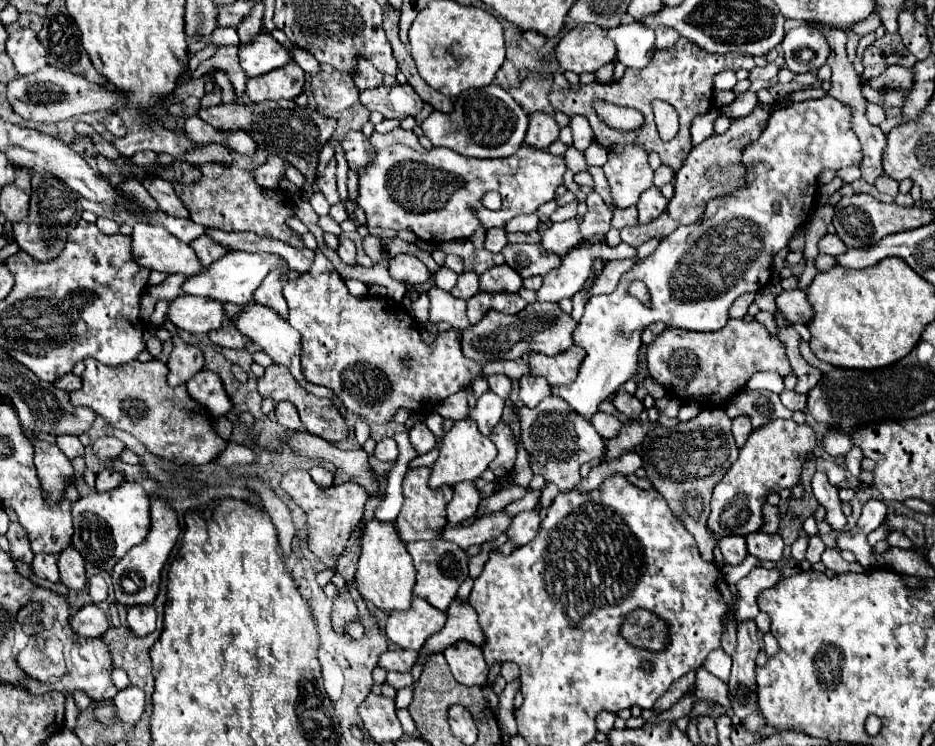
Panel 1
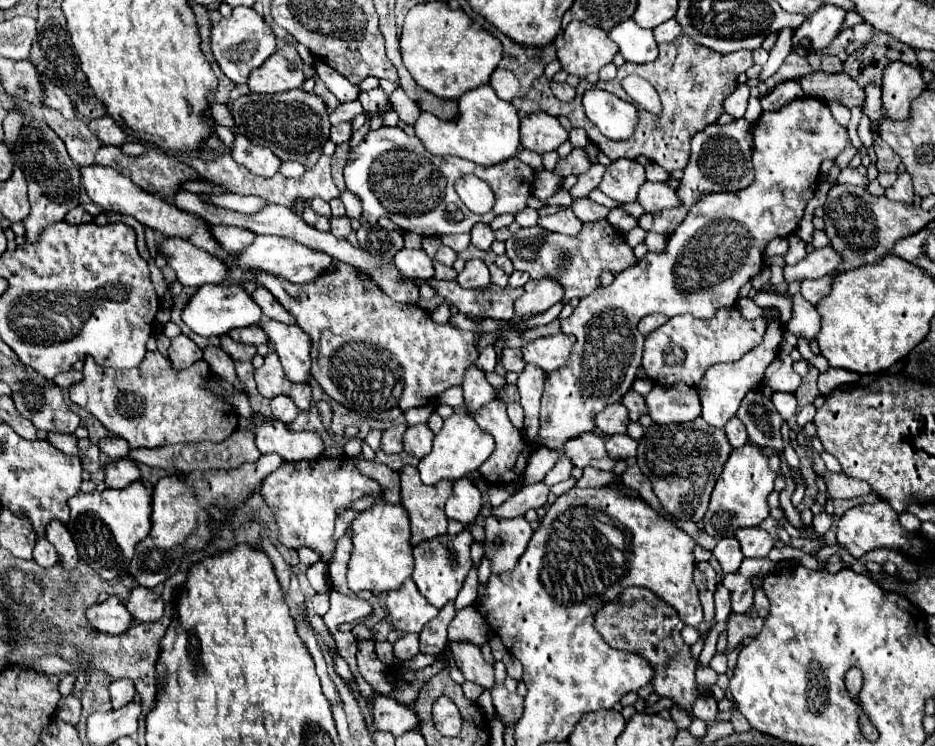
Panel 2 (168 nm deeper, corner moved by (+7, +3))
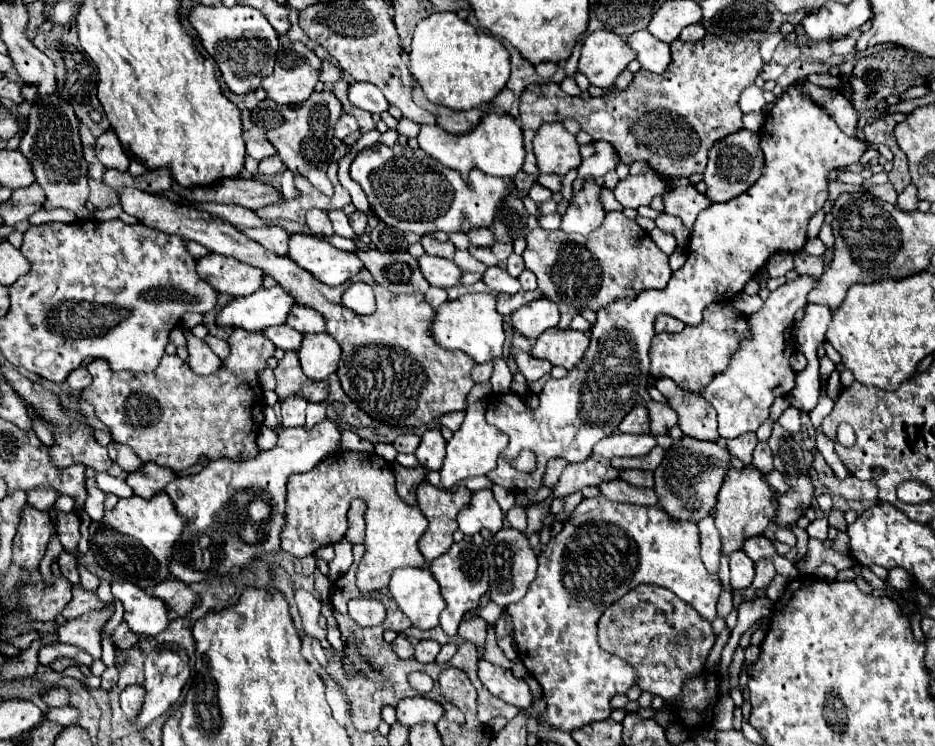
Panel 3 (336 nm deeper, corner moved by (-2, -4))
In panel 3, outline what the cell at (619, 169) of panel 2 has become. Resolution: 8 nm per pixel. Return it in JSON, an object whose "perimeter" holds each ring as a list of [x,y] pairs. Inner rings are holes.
{"perimeter":[[[649,170],[643,176],[627,176],[615,186],[613,194],[623,208],[639,208],[647,206],[655,194],[663,194],[665,184],[657,172]]]}

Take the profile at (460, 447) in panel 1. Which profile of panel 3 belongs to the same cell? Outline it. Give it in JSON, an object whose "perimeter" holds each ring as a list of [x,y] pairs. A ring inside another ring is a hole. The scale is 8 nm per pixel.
{"perimeter":[[[479,400],[475,404],[469,404],[467,414],[465,414],[465,422],[453,434],[453,438],[447,442],[447,456],[445,456],[443,468],[439,470],[441,486],[443,488],[453,488],[457,482],[461,482],[465,478],[485,476],[487,472],[491,472],[497,466],[497,460],[503,452],[503,446],[507,446],[507,436],[499,428],[485,422],[483,402]]]}

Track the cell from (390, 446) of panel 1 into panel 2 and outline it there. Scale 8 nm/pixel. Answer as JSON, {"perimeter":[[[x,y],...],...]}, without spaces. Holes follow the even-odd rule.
{"perimeter":[[[402,423],[402,425],[392,425],[392,427],[388,427],[386,431],[384,431],[384,435],[382,435],[382,445],[380,445],[380,449],[384,451],[384,453],[400,453],[402,451],[402,435],[404,435],[404,431],[406,431],[406,425]]]}

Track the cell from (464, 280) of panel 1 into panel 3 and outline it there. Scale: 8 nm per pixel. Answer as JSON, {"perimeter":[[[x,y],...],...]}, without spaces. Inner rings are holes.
{"perimeter":[[[491,266],[487,268],[485,276],[483,276],[483,282],[497,294],[501,292],[507,292],[507,294],[515,294],[521,290],[521,284],[519,284],[519,278],[513,278],[505,268],[499,268],[499,266]]]}

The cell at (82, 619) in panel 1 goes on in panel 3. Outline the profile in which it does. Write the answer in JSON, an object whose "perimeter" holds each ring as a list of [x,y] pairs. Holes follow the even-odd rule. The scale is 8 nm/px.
{"perimeter":[[[121,580],[113,582],[113,596],[125,606],[125,622],[133,632],[141,636],[157,636],[169,624],[169,608],[167,604],[147,594],[143,588]]]}

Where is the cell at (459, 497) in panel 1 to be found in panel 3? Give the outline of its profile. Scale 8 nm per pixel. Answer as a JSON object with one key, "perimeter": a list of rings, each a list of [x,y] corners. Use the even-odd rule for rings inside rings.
{"perimeter":[[[479,490],[479,492],[473,492],[471,502],[459,512],[457,522],[467,536],[473,536],[483,528],[487,528],[491,534],[499,532],[503,528],[503,518],[505,514],[499,508],[493,492]]]}

